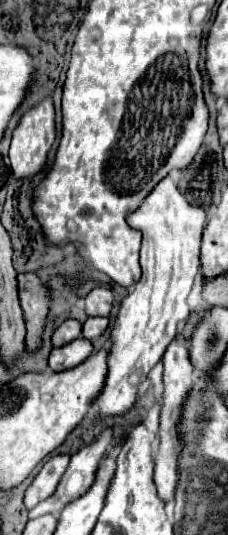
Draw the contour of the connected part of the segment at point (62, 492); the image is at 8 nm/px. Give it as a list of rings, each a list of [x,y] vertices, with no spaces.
[[[106,428],[96,436],[92,444],[84,446],[78,454],[72,456],[70,466],[62,476],[56,492],[46,500],[42,500],[38,506],[34,506],[28,516],[38,518],[48,512],[58,516],[68,502],[80,498],[92,486],[98,462],[104,456],[104,452],[110,448],[110,444],[112,444],[112,428]]]

